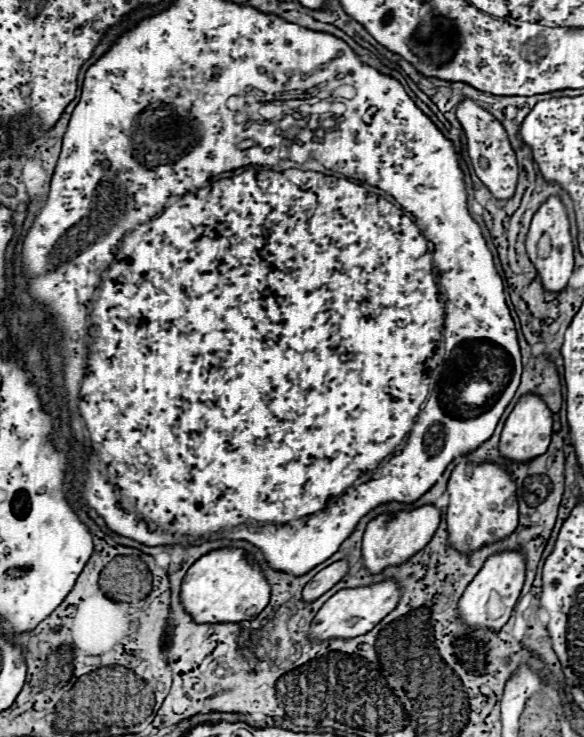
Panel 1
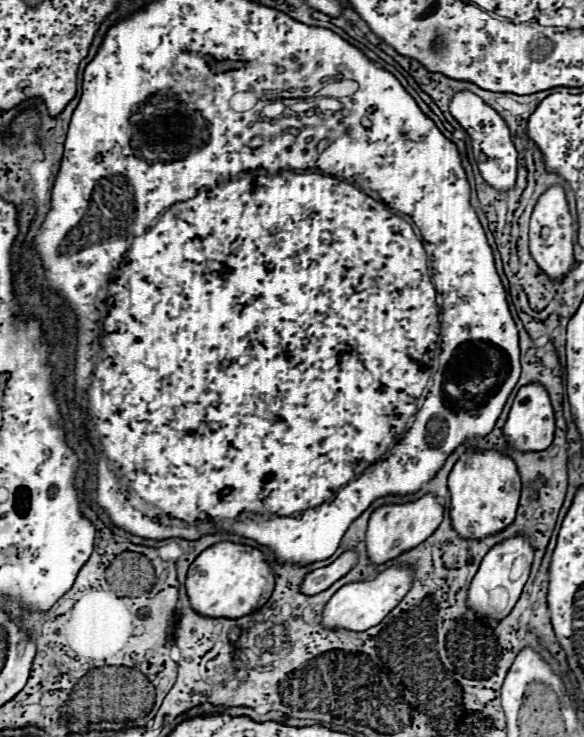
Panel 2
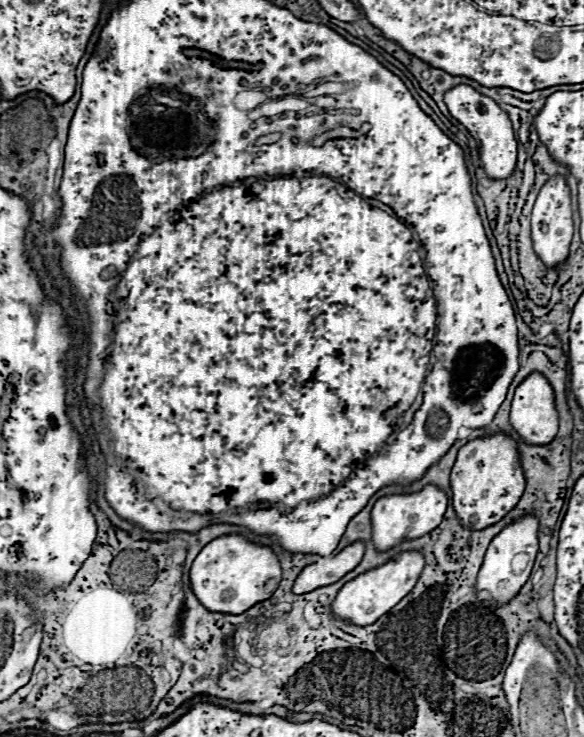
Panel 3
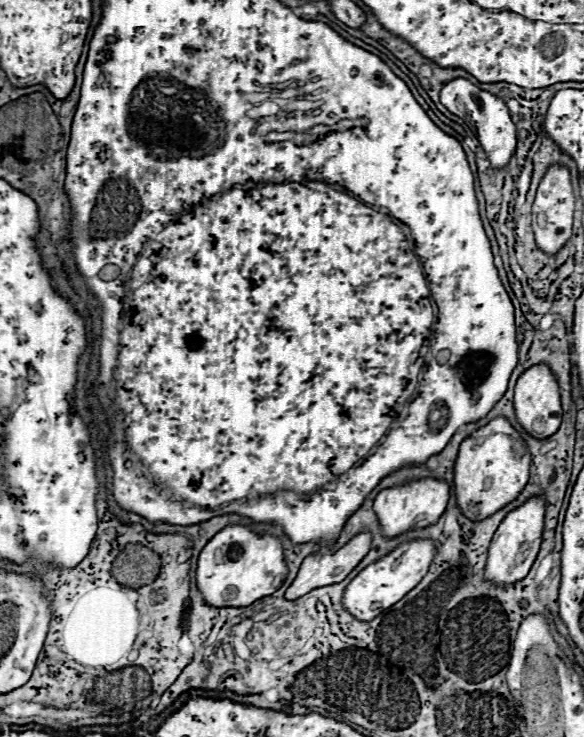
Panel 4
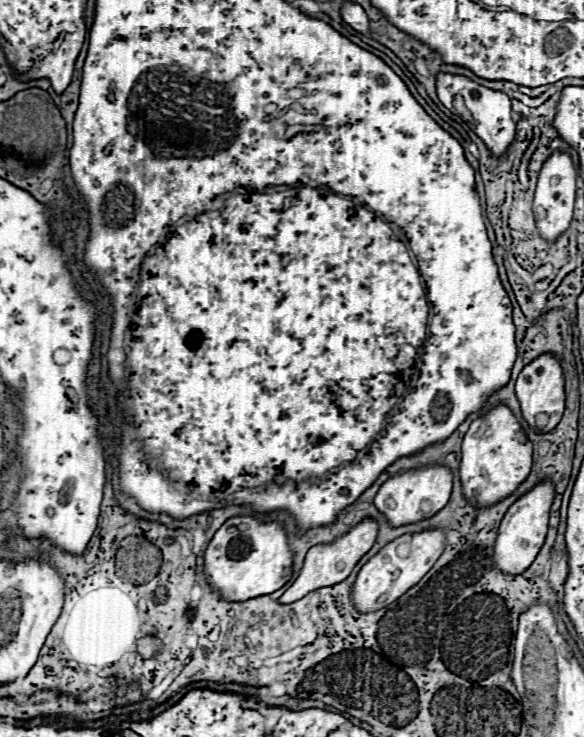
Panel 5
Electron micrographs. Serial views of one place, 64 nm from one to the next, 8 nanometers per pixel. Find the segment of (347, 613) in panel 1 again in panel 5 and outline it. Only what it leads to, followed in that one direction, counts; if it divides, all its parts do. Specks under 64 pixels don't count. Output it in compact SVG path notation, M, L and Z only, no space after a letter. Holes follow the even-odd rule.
M442 528L422 530L416 534L404 534L392 542L388 542L358 572L358 578L352 588L352 600L354 600L356 608L362 612L372 612L372 610L378 610L378 608L394 602L396 598L400 598L408 588L412 588L416 582L420 582L420 578L440 558L444 548L446 548L446 532Z

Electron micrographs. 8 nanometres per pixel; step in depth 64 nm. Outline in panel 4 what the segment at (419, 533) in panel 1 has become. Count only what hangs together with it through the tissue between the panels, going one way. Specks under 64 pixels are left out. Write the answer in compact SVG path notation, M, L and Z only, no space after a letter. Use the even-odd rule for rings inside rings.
M420 478L410 480L402 486L392 486L382 490L374 500L374 512L382 524L382 534L386 538L398 536L412 528L424 528L428 524L434 524L440 514L444 512L450 498L450 484L442 478Z

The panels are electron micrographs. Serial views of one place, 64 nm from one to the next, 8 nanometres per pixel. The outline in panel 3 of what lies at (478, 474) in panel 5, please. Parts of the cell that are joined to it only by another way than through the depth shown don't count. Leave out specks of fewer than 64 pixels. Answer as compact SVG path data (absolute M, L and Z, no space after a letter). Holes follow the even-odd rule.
M504 432L474 438L460 448L456 464L450 474L450 488L452 504L462 526L482 530L498 522L516 506L526 486L518 448L520 444L510 434Z

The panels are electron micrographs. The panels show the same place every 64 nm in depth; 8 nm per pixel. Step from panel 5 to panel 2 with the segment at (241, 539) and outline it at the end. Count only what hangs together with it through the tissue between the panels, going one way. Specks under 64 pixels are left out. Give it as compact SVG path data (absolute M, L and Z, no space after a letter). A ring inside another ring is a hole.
M230 540L206 548L188 570L186 592L196 612L210 618L240 618L254 612L274 592L274 570L262 550Z

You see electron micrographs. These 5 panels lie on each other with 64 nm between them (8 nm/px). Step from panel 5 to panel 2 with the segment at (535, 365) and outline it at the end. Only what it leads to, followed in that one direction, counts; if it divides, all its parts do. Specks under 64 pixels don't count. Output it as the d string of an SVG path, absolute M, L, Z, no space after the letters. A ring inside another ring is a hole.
M530 382L528 386L522 386L514 398L514 404L510 408L510 414L504 426L504 436L508 446L522 452L546 450L554 440L554 430L556 430L556 420L554 420L550 398L548 398L548 390L540 386L538 382Z

